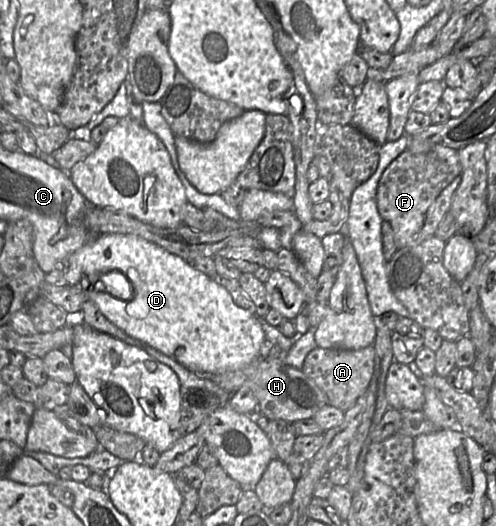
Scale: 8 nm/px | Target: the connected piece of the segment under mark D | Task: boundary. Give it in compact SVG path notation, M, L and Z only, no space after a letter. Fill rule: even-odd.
M106 233L95 236L71 253L64 263L45 273L44 282L80 285L101 313L128 336L145 342L190 370L216 373L241 369L259 356L266 340L261 319L239 307L226 288L183 258L133 234ZM109 271L120 271L128 279L133 289L129 300L114 297L98 282Z

